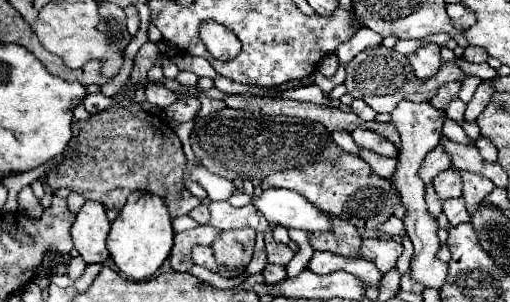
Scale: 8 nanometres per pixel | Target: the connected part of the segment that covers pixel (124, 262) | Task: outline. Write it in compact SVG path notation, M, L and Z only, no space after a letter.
M131 192L127 204L111 224L107 248L117 270L123 276L133 280L147 280L169 258L173 248L173 236L175 232L171 226L171 216L167 212L165 200L151 192Z

